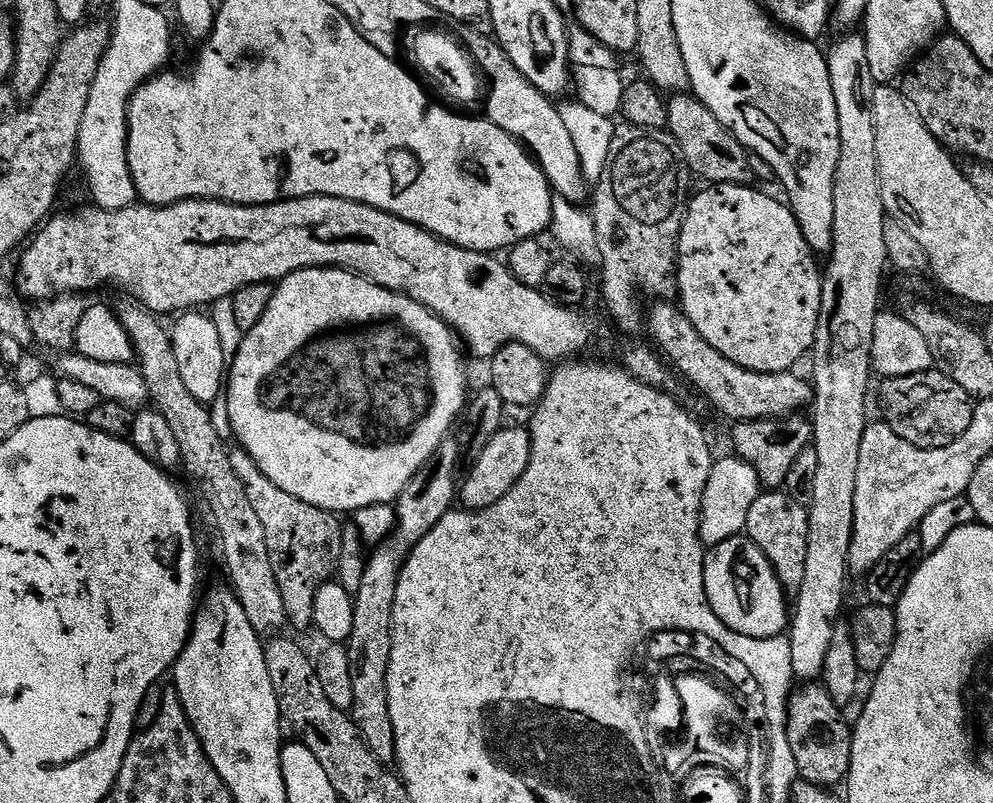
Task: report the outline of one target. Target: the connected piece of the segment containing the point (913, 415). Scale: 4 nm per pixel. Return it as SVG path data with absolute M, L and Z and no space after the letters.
M938 371L923 372L906 378L885 379L880 388L883 423L915 448L945 448L966 430L972 421L974 401L946 375Z

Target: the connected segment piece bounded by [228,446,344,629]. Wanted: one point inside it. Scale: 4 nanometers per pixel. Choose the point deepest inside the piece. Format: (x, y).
(304, 546)

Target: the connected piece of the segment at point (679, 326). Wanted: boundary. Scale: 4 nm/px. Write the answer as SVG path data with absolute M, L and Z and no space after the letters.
M656 302L656 304L646 316L647 331L652 331L652 336L656 339L655 347L666 357L667 363L673 369L677 368L726 419L731 422L743 422L746 420L783 420L791 416L803 413L805 409L811 405L814 397L814 389L807 379L804 380L800 376L795 376L795 371L786 372L750 372L745 368L730 362L718 350L714 350L714 346L710 346L706 342L706 338L702 338L702 334L698 334L698 330L683 311L676 310L670 305L670 302Z

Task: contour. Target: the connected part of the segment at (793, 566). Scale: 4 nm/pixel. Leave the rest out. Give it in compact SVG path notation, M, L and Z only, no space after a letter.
M768 490L750 506L746 535L766 554L776 571L780 584L789 593L796 594L806 575L806 546L808 545L808 509L798 506L784 490Z

